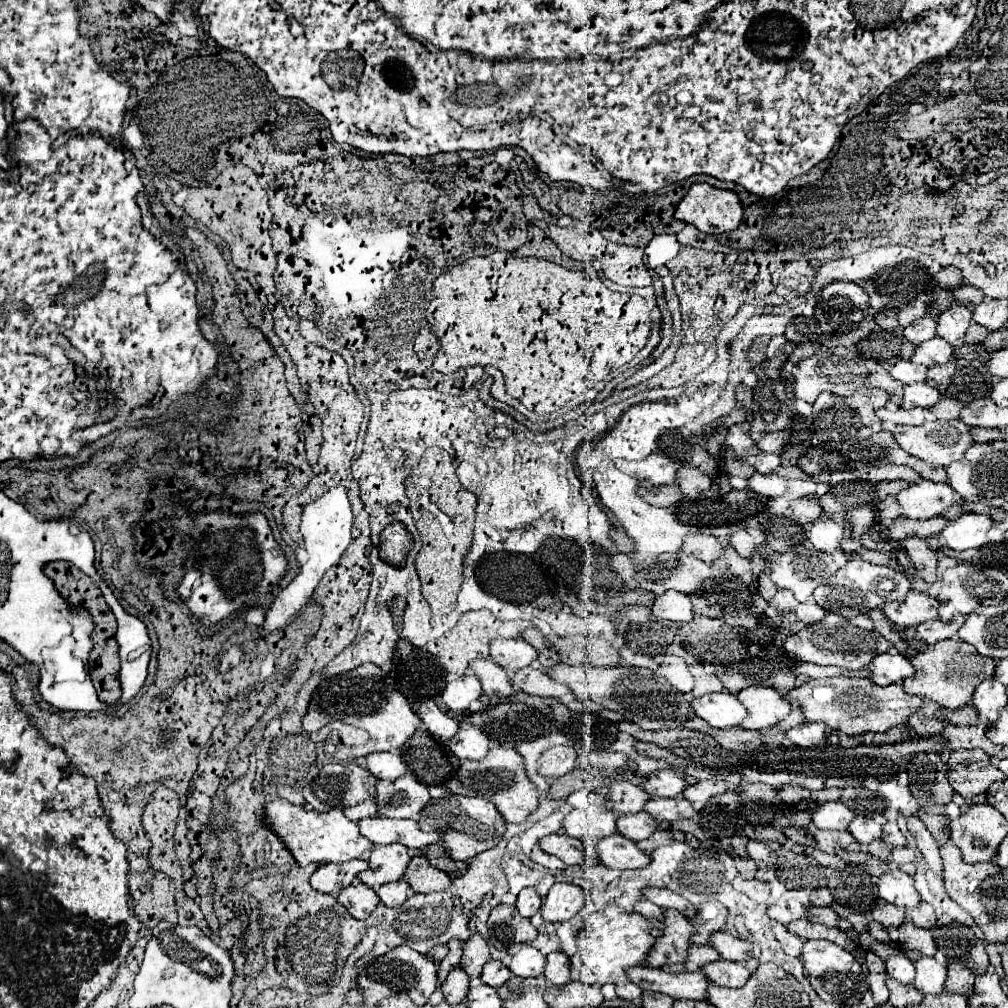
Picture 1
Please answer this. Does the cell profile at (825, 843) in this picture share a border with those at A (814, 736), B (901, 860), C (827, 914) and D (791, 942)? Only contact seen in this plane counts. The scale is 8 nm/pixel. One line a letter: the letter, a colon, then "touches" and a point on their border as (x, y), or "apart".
A: apart
B: apart
C: apart
D: apart

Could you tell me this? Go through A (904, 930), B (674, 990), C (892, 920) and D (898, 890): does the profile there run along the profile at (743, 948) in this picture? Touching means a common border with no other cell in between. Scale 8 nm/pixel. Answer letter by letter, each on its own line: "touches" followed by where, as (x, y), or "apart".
A: apart
B: apart
C: apart
D: apart

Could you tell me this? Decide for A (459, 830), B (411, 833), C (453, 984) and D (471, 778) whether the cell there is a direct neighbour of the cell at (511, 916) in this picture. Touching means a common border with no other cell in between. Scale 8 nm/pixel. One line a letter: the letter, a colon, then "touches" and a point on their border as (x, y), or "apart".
A: apart
B: apart
C: apart
D: apart

